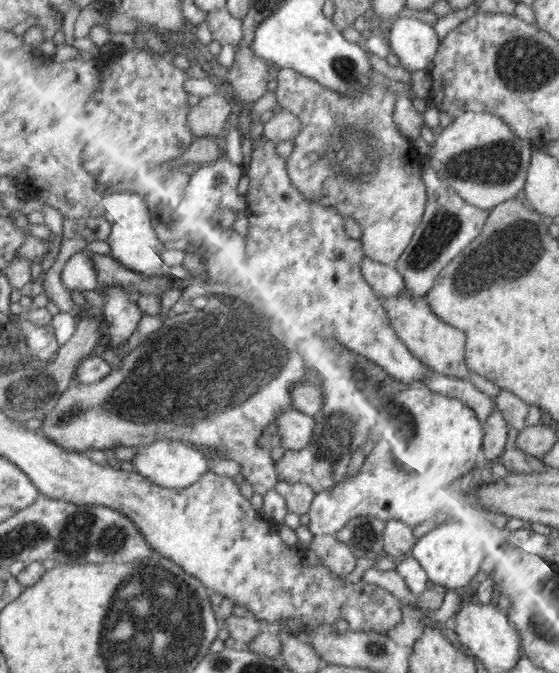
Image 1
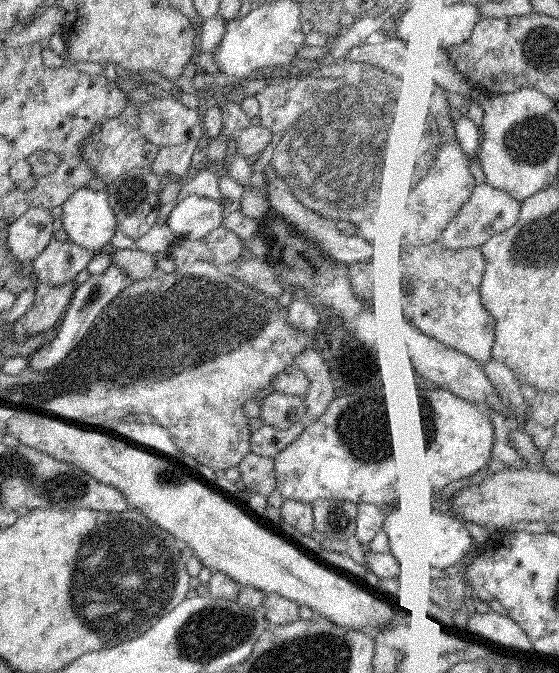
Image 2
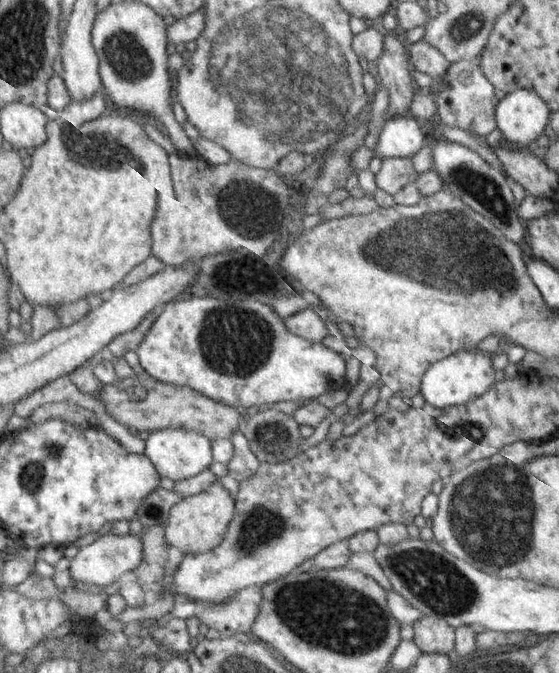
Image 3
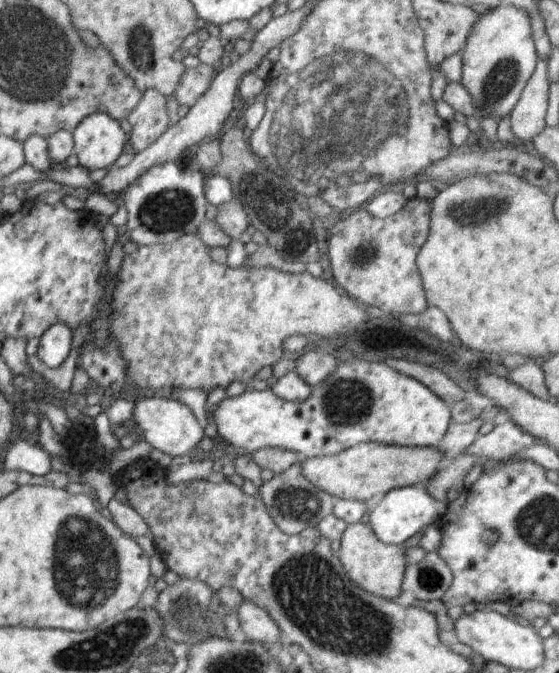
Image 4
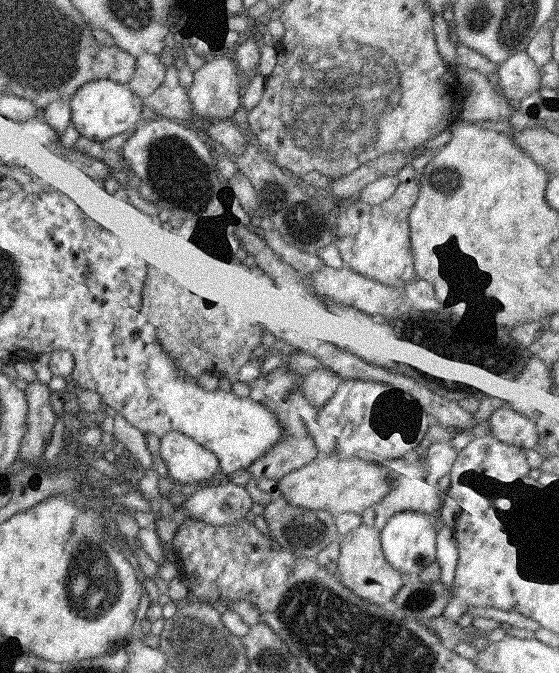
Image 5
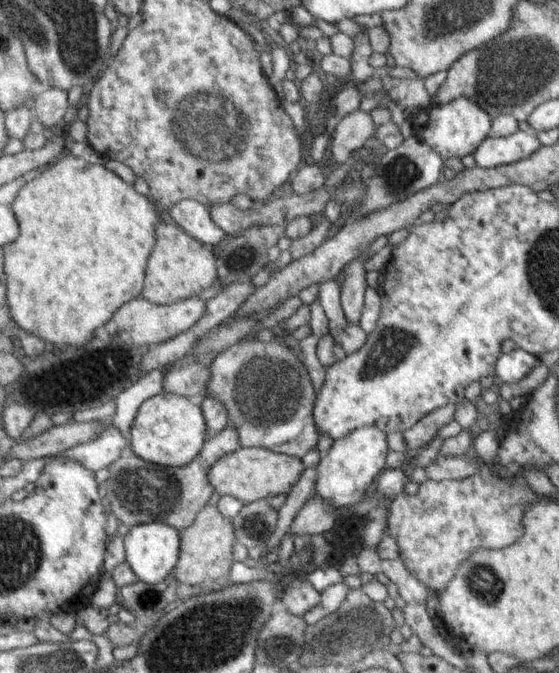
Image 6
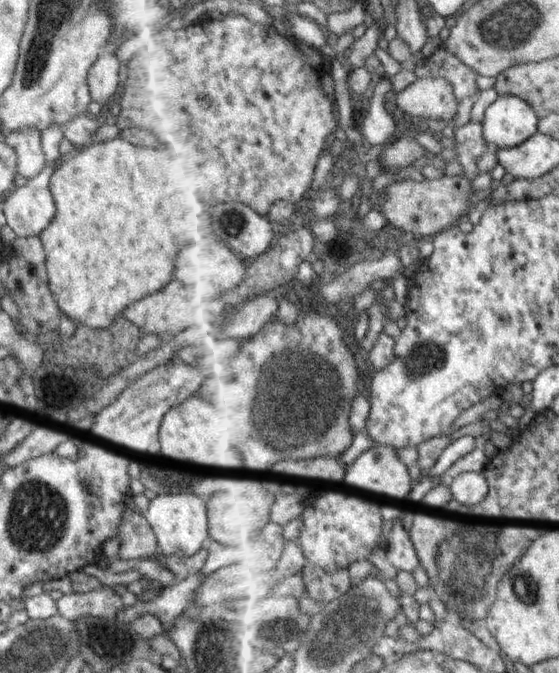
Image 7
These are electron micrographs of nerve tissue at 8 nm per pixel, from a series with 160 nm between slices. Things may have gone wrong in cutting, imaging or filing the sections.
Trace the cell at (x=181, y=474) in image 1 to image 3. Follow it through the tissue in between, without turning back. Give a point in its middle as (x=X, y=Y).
(x=462, y=377)

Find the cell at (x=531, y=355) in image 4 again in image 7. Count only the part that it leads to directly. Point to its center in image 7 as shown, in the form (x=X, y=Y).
(x=121, y=213)

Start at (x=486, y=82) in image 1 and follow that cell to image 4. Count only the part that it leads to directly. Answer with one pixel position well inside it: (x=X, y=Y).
(x=447, y=28)

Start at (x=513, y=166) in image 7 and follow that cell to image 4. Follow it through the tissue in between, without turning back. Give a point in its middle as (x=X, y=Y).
(x=0, y=157)

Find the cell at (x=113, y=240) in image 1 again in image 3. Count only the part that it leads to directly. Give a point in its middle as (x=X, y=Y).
(x=521, y=117)

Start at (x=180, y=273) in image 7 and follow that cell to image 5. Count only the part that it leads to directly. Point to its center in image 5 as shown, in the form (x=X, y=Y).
(x=373, y=241)

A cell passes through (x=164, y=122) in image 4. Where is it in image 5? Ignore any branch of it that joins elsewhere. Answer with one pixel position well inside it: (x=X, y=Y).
(x=149, y=77)

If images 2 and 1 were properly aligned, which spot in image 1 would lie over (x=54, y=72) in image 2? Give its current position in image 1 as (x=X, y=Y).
(x=61, y=60)

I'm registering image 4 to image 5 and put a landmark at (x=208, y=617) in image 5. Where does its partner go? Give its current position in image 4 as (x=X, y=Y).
(x=208, y=592)

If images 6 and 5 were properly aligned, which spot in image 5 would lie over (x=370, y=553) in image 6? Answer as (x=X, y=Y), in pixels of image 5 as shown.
(x=198, y=565)

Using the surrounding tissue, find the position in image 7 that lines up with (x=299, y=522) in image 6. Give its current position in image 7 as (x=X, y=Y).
(x=339, y=504)

